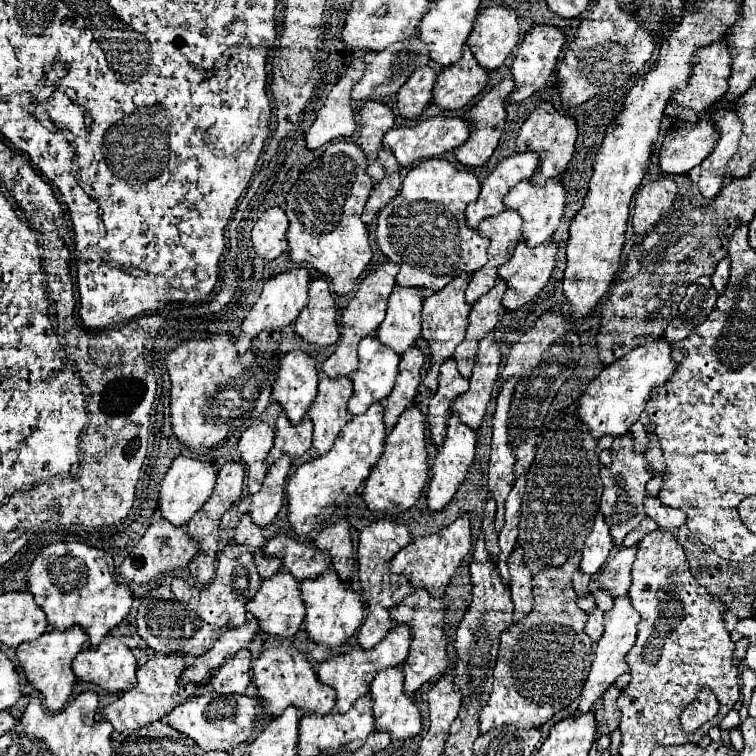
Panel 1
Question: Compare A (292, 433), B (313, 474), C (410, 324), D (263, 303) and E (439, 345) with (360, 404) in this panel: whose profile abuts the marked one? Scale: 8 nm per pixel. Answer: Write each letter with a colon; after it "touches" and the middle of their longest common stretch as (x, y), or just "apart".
A: apart
B: touches (367, 409)
C: touches (387, 346)
D: apart
E: apart

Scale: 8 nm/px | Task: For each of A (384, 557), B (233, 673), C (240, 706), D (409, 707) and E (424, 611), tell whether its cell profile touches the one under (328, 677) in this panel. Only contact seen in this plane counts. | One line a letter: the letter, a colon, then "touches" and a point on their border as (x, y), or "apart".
A: touches (376, 643)
B: apart
C: apart
D: touches (382, 671)
E: touches (409, 642)

